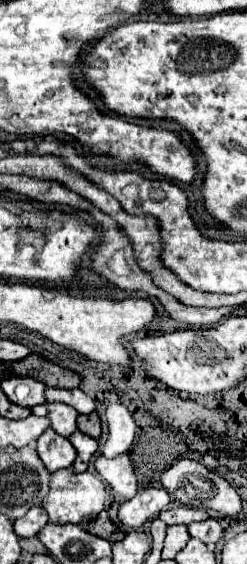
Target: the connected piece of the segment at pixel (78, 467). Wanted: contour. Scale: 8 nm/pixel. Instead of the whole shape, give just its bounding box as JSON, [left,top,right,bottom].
[69,431,97,473]

